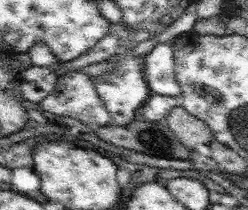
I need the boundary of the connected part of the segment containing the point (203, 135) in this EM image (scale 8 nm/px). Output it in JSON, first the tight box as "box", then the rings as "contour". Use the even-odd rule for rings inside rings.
{"box":[96,103,215,159],"contour":[[[180,103],[174,106],[163,122],[132,119],[127,125],[100,125],[96,138],[102,138],[110,144],[143,152],[150,156],[172,159],[188,159],[198,145],[210,146],[211,142],[215,140],[212,129],[203,120],[192,116]]]}

